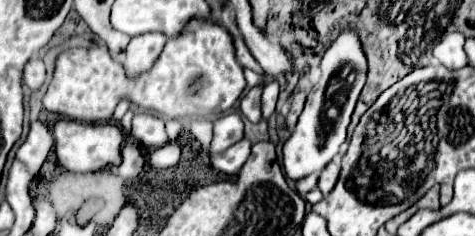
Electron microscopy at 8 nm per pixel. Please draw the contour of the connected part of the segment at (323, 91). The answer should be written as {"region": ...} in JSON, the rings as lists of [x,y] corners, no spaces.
{"region":[[[345,29],[333,45],[325,51],[321,61],[321,79],[309,91],[307,103],[291,137],[283,145],[283,171],[289,179],[297,181],[309,173],[321,171],[337,153],[347,137],[349,117],[355,109],[359,93],[367,77],[367,59],[359,45],[359,37],[353,29]]]}

